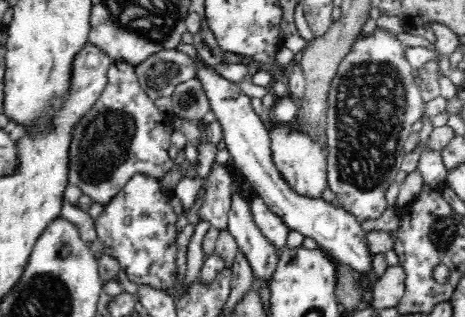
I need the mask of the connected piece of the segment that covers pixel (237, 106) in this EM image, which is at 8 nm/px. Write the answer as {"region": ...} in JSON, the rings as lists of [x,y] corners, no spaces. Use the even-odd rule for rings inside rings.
{"region":[[[195,58],[198,63],[196,77],[202,79],[210,108],[215,119],[220,122],[225,146],[230,153],[230,166],[242,175],[251,191],[265,200],[268,208],[276,213],[290,230],[297,230],[305,237],[316,240],[318,246],[326,249],[339,263],[368,276],[372,272],[372,254],[367,249],[366,232],[362,230],[359,219],[344,208],[328,204],[322,198],[305,198],[296,194],[286,185],[272,158],[270,132],[260,116],[254,112],[251,98],[244,94],[233,82],[216,74],[208,65]]]}

